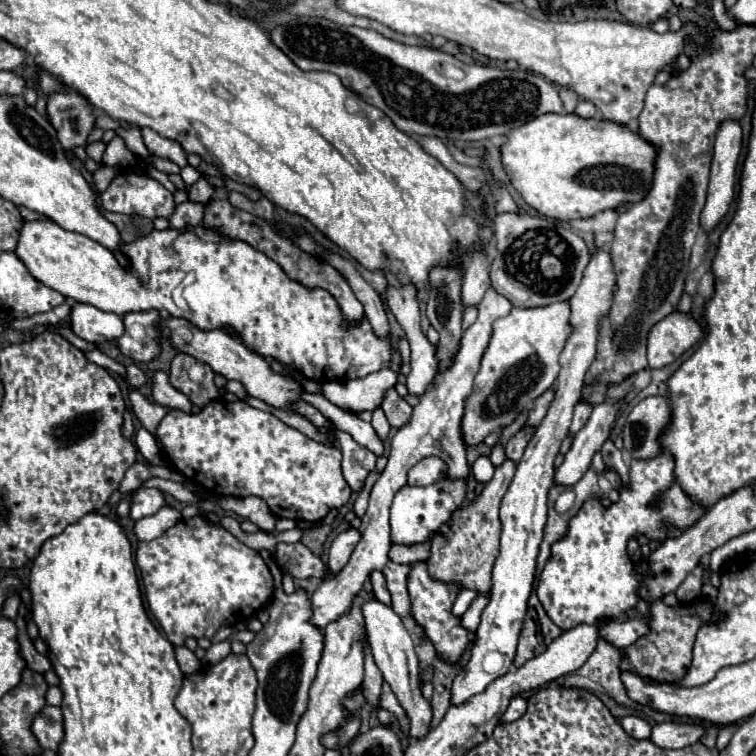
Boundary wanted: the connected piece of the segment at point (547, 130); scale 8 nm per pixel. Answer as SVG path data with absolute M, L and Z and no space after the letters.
M575 113L539 115L507 137L507 143L501 145L503 167L525 203L541 215L561 221L585 219L623 203L641 201L651 191L655 147L619 123L585 119Z

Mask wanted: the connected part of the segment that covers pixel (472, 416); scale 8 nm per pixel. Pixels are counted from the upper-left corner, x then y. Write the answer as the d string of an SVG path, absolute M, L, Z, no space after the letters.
M569 301L549 303L545 307L513 307L511 313L503 319L497 319L493 323L493 337L491 343L483 355L481 369L475 377L473 393L467 399L465 415L463 415L463 439L467 445L475 445L485 439L489 433L499 433L503 427L511 425L515 417L521 411L531 409L531 399L539 397L543 391L547 391L559 373L559 353L563 351L563 343L567 343L567 335L571 335L571 323L569 323Z

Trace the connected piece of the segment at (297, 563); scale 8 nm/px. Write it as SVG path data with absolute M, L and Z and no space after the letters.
M279 543L275 549L273 559L277 561L277 565L287 571L293 577L327 577L327 567L325 563L313 555L303 543Z

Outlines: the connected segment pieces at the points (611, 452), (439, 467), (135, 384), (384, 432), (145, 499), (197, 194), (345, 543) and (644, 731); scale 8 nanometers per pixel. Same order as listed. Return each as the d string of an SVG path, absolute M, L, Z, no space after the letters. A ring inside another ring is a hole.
M611 439L603 444L600 452L605 464L619 475L623 484L627 484L629 482L629 464L632 461L629 453L617 449Z
M427 457L421 459L411 471L409 471L409 485L431 485L431 483L439 483L439 479L447 477L447 463L443 463L443 459L435 459L435 457Z
M129 365L129 367L127 367L127 383L129 383L129 386L132 388L139 389L141 385L147 383L145 371L139 369L137 365Z
M381 409L373 411L373 421L371 421L371 425L373 425L375 433L379 435L379 439L385 441L387 435L389 435L389 431L391 431L391 427L389 427L389 423L387 423L387 419L385 419L385 413L383 413Z
M139 489L137 495L133 497L131 501L131 511L129 515L137 521L137 519L143 519L143 517L149 517L149 515L155 515L159 509L167 507L167 499L165 499L165 493L161 489Z
M201 177L189 187L189 199L199 201L199 203L207 203L213 197L213 193L215 193L215 187L205 177Z
M353 527L337 535L337 539L333 541L333 545L329 549L329 561L327 561L329 577L339 573L347 565L351 553L355 549L355 543L359 543L359 531Z
M627 715L621 719L621 727L625 729L625 733L629 733L635 739L649 739L651 737L651 725L637 717L637 715Z

